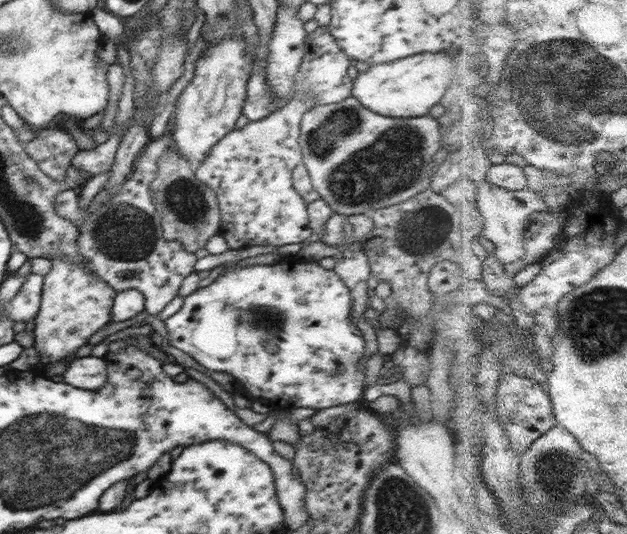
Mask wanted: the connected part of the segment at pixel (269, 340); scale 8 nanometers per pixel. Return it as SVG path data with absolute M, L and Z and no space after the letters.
M312 261L294 263L292 266L277 263L275 265L235 265L224 268L220 276L210 285L196 290L184 298L184 305L174 316L165 321L168 330L169 344L190 355L196 362L210 371L228 373L246 388L250 397L266 398L273 403L281 403L283 407L306 407L327 409L357 401L364 394L365 372L357 369L356 364L364 357L365 341L362 332L351 322L352 298L344 281L334 272L334 269L324 269Z

